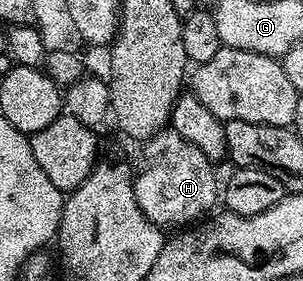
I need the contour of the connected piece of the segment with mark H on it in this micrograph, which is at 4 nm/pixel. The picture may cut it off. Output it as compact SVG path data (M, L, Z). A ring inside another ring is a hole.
M173 130L149 138L143 145L142 166L135 175L133 190L143 214L161 228L180 228L209 215L220 198L216 166L204 152Z

